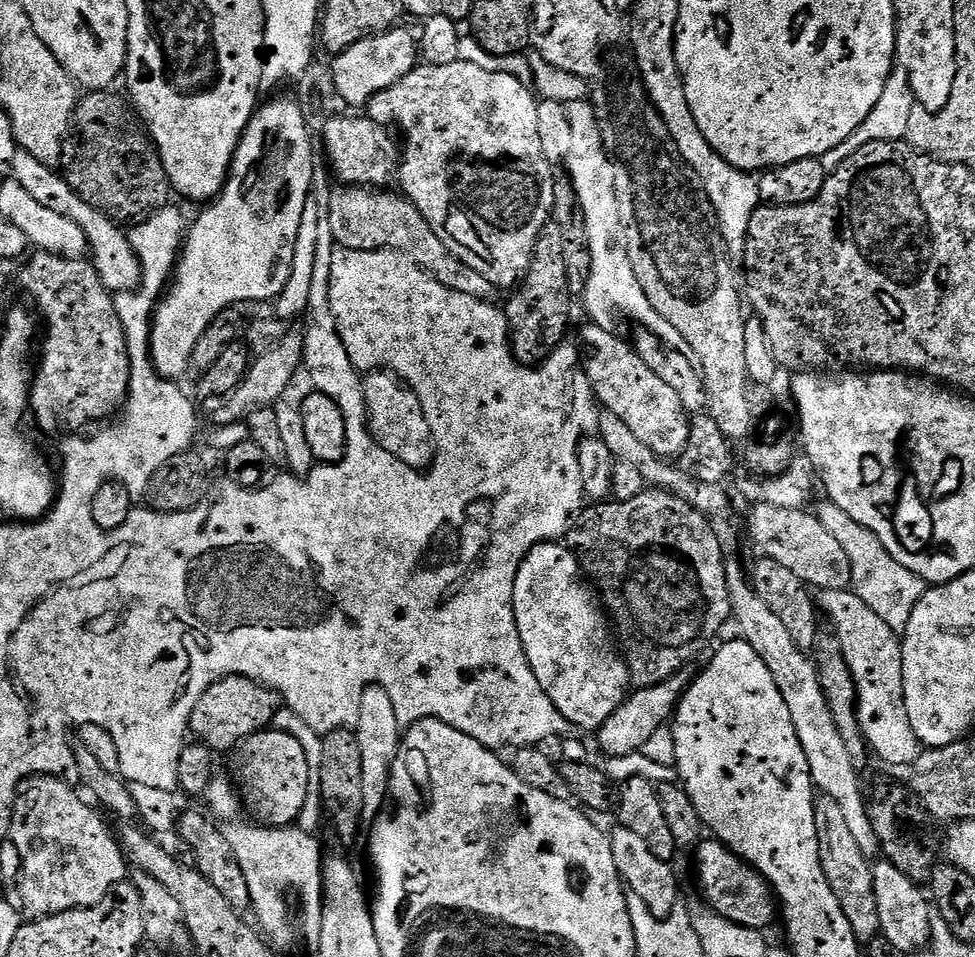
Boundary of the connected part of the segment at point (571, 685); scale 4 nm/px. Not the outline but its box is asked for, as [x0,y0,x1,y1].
[514,542,630,730]

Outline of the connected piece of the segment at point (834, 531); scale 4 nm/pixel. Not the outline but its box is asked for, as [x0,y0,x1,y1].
[816,500,926,631]

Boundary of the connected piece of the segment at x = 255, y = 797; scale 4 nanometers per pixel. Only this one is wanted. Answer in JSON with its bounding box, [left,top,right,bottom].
[231,728,312,828]

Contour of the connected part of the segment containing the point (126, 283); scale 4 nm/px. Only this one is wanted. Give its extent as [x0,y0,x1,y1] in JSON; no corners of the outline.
[12,150,141,293]

